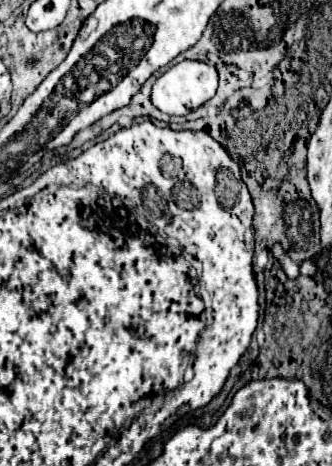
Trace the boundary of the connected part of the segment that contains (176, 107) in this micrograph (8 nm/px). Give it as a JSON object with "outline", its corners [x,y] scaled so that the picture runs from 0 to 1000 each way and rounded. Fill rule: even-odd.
{"outline":[[[557,127],[533,139],[521,139],[509,152],[497,152],[461,182],[461,200],[455,200],[455,217],[473,234],[485,234],[503,247],[557,247],[581,234],[593,234],[599,225],[611,225],[617,217],[630,217],[648,195],[654,195],[654,148],[642,139],[623,139],[611,131],[575,131]]]}

